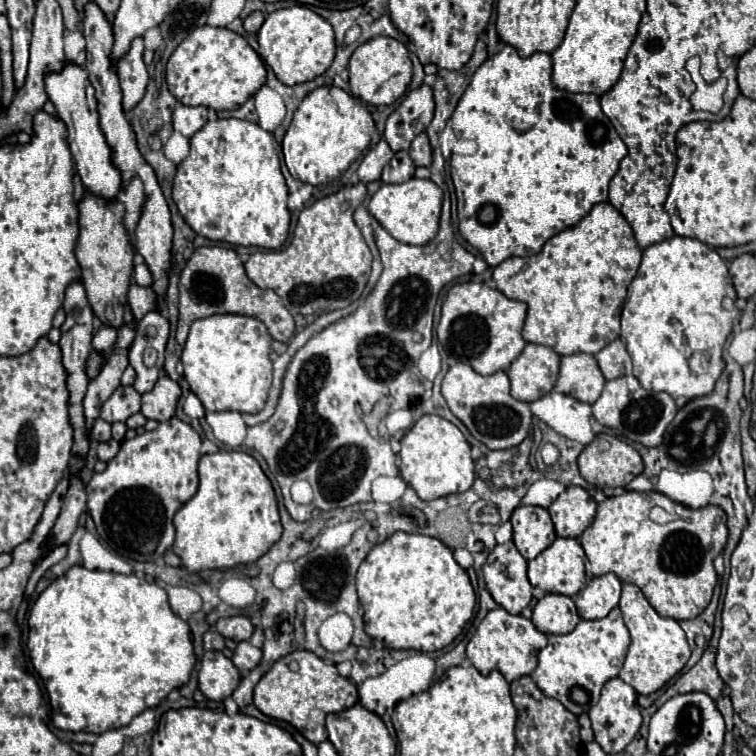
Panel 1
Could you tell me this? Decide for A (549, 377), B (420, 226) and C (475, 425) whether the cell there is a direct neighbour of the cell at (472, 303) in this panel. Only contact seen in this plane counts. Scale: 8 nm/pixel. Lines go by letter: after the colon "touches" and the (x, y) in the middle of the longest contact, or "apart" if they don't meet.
A: touches (517, 356)
B: apart
C: touches (475, 369)

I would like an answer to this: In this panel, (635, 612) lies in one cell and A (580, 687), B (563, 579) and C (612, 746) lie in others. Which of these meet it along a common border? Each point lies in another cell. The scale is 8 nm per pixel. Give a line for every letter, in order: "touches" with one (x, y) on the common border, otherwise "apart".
A: touches (630, 638)
B: apart
C: touches (628, 684)

